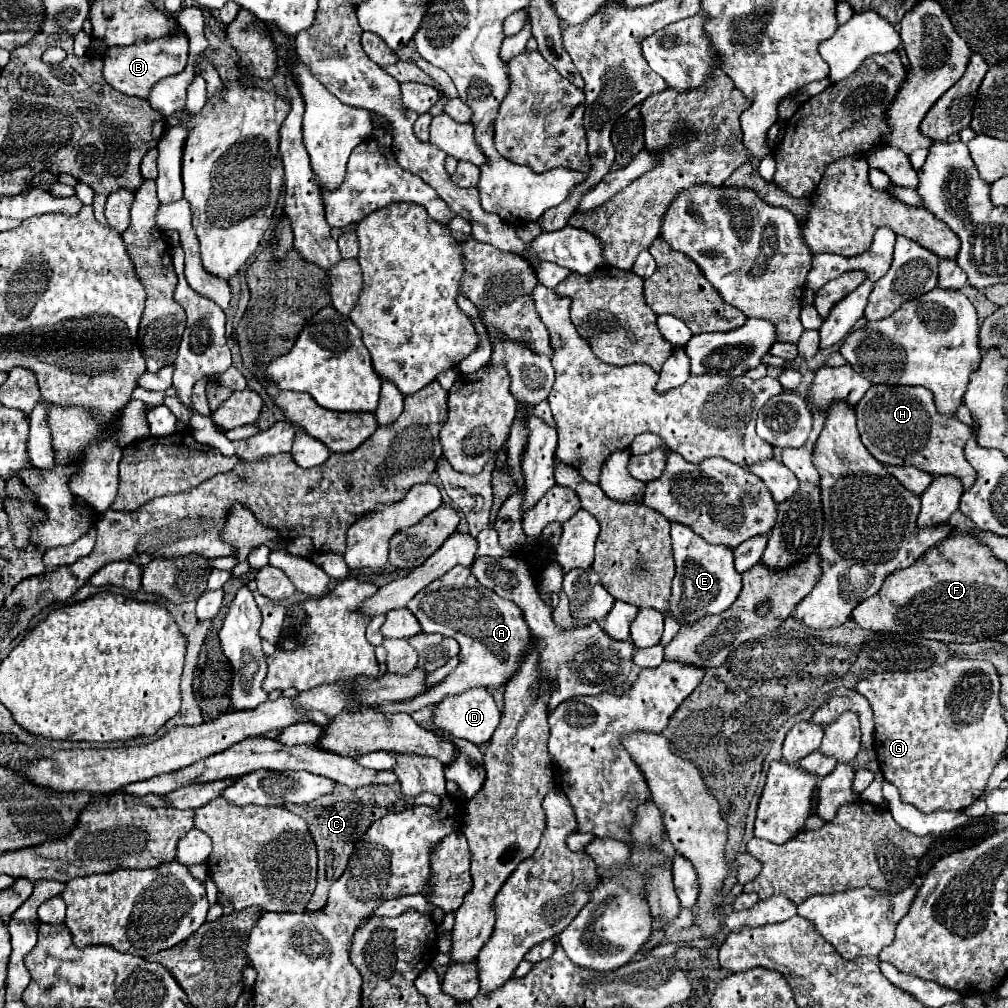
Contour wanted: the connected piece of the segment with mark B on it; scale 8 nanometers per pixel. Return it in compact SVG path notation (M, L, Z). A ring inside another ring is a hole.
M186 33L166 35L150 41L136 41L134 45L128 47L108 47L102 59L104 61L102 75L116 91L146 99L148 89L162 77L180 73L186 65L186 59L188 59L188 35Z

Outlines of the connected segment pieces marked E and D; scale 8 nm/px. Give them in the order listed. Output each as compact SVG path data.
M672 525L672 553L676 561L676 575L672 581L672 595L668 613L680 625L694 625L708 615L720 615L738 597L742 589L742 575L732 569L732 549L710 545L696 537L686 525Z
M470 689L462 695L456 695L456 697L448 697L444 699L434 711L432 711L432 719L428 723L420 723L422 729L428 729L428 731L442 731L444 735L450 735L450 737L456 737L456 739L466 739L478 747L484 747L496 727L500 723L500 711L492 699L492 693L488 689Z

